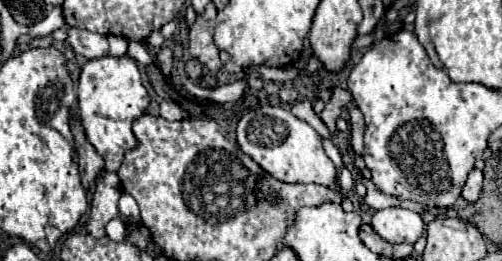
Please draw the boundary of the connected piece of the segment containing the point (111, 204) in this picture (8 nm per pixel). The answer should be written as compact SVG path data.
M103 173L97 179L97 187L91 201L91 217L87 219L87 231L95 239L105 237L105 225L113 217L119 217L119 209L117 209L117 201L121 195L119 183L121 181L115 173Z

